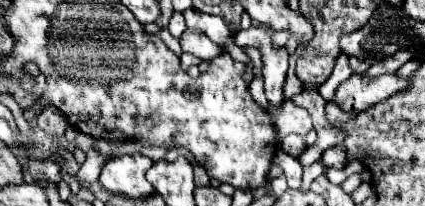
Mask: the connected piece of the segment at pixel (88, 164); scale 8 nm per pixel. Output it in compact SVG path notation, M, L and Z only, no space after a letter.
M90 149L88 153L88 157L80 165L77 172L79 182L85 185L89 185L98 180L101 166L103 165L104 161L112 159L112 157L119 156L117 154L101 155L92 149Z

